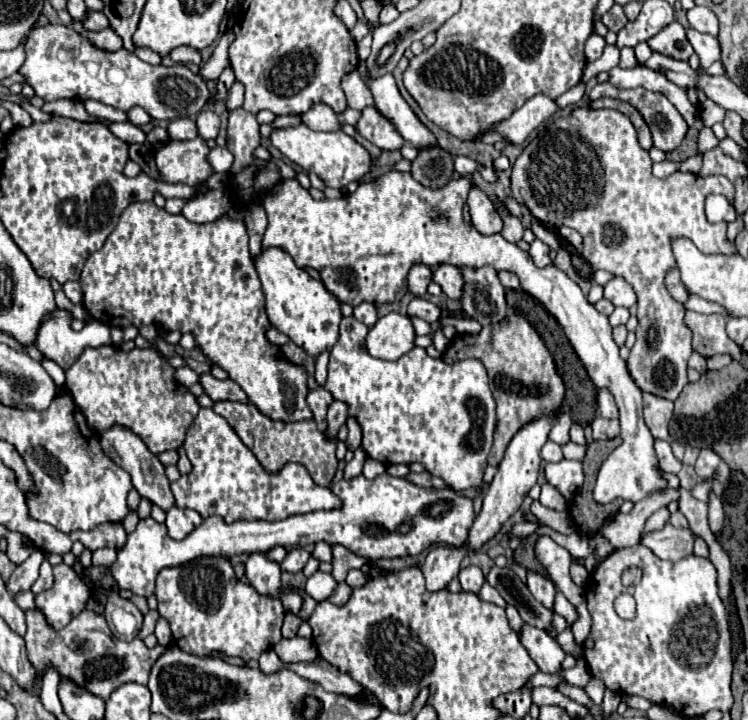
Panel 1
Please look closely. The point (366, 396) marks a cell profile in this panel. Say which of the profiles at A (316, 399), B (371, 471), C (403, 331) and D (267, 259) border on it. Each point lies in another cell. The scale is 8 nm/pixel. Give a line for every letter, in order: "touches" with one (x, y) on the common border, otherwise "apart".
A: touches (329, 392)
B: touches (377, 460)
C: touches (378, 357)
D: touches (338, 334)

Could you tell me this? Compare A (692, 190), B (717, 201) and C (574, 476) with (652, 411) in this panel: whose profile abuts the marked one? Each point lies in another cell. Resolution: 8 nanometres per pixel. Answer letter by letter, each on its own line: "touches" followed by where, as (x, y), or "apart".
A: touches (657, 395)
B: apart
C: apart

